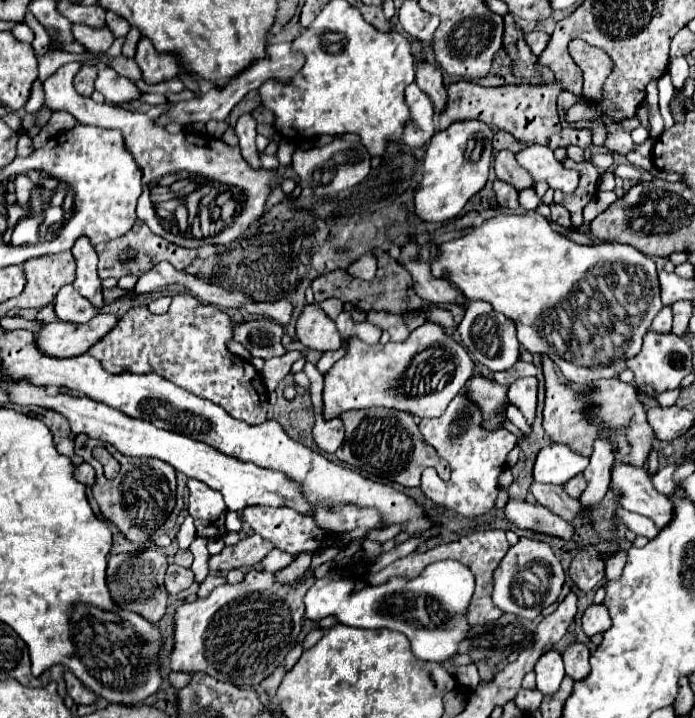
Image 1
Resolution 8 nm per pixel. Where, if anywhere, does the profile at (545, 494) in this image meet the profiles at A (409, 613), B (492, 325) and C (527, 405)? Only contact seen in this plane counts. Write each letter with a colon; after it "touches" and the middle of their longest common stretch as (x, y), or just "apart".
A: apart
B: apart
C: apart

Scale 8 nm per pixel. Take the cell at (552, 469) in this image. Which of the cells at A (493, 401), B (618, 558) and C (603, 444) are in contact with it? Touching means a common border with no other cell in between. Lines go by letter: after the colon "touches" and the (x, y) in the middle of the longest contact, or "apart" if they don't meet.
A: apart
B: apart
C: touches (587, 465)

